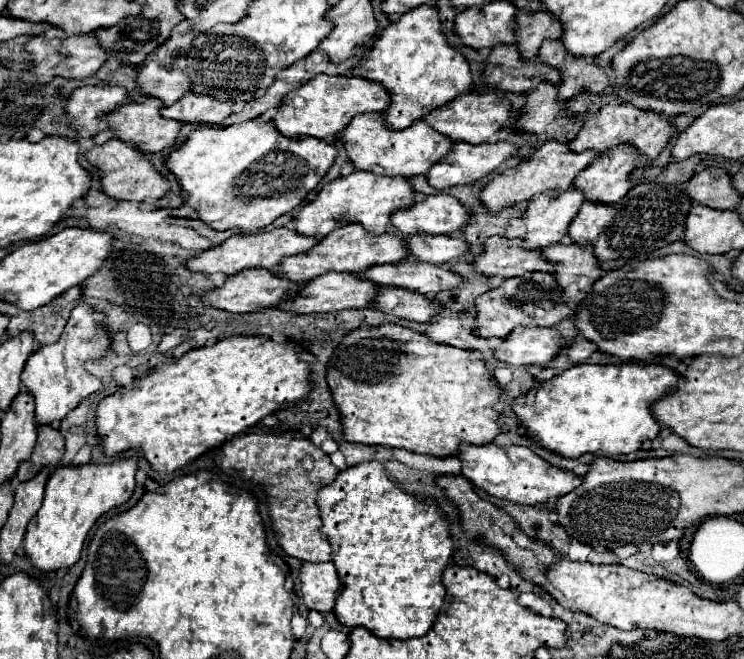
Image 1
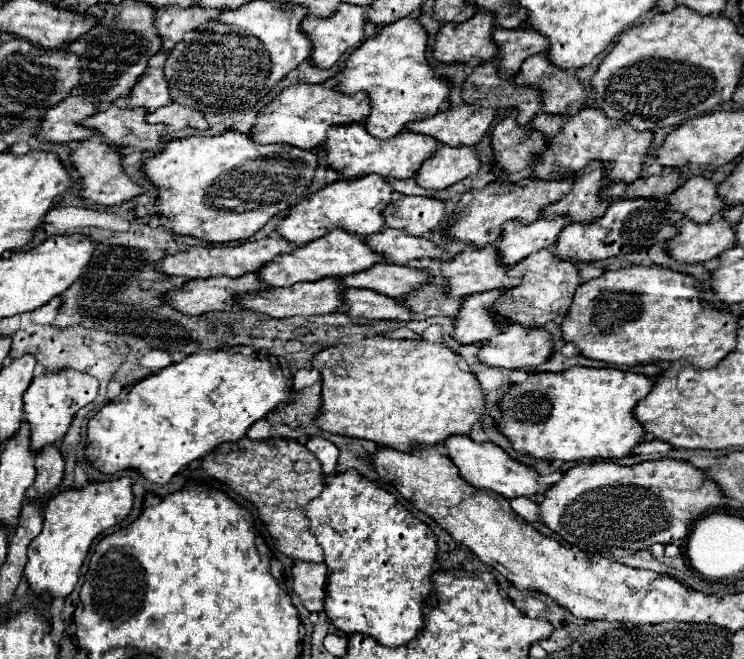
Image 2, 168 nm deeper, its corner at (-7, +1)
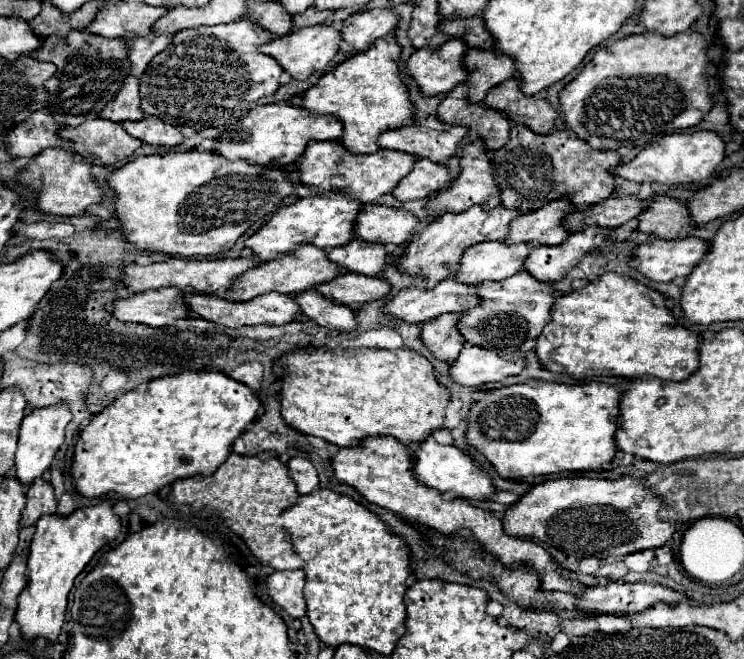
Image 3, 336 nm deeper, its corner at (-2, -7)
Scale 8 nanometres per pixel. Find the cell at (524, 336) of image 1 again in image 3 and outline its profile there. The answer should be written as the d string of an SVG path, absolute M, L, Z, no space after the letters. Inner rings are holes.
M465 346L457 360L449 366L449 376L461 386L481 386L487 382L497 382L505 376L515 376L525 368L519 354L509 358L497 354L495 350L485 350L477 346Z

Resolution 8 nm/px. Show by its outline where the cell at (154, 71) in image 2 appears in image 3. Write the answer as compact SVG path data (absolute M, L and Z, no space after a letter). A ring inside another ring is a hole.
M127 76L127 80L123 82L123 88L119 90L119 94L115 96L115 100L111 100L111 104L107 104L103 108L103 112L99 114L99 118L111 120L111 122L125 122L125 120L143 120L145 114L139 108L139 84L135 76Z

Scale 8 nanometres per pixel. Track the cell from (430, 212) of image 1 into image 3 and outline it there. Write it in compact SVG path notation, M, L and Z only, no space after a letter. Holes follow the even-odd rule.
M365 204L355 220L355 236L359 240L395 246L407 242L411 230L417 226L417 218L409 212L379 204Z

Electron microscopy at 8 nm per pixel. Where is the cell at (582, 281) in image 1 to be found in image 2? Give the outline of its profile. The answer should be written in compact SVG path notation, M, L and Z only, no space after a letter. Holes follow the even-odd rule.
M540 250L520 264L512 266L510 276L522 276L522 284L504 292L504 296L492 306L496 316L506 316L510 324L522 324L526 328L544 326L550 320L564 316L574 300L576 288L584 282L578 272L578 264L574 260L560 260L550 250Z

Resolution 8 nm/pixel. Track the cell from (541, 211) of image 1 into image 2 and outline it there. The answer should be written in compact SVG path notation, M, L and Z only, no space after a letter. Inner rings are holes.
M554 216L552 220L536 220L532 224L520 224L520 220L510 220L502 228L504 240L498 244L500 256L504 264L514 266L526 256L542 250L552 248L562 232L562 228L570 220L564 220L564 216Z

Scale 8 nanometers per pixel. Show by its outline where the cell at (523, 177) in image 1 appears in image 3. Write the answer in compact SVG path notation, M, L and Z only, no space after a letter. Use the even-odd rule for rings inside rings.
M471 206L467 212L461 214L443 214L441 218L433 220L427 228L423 228L421 232L417 232L413 236L413 240L409 242L409 246L405 248L405 252L397 258L397 268L403 274L409 276L421 276L427 282L441 282L449 276L453 276L453 272L459 268L459 260L461 254L479 242L487 242L487 240L503 240L507 238L507 230L509 230L509 222L513 218L517 218L521 212L511 212L503 206L497 206L489 212L481 212L481 206Z

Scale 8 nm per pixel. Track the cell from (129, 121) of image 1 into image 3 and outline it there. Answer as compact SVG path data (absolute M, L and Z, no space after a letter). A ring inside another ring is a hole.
M103 118L87 120L87 124L81 124L79 128L59 128L59 138L75 144L71 152L103 166L113 166L115 162L129 158L141 146L141 142L129 136L119 122Z

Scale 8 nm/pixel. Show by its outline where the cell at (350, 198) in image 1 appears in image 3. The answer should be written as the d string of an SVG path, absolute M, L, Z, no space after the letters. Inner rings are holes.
M327 192L325 196L309 196L297 200L295 204L281 206L275 210L269 222L265 222L253 236L245 240L245 246L253 250L253 256L261 262L275 260L293 252L301 244L313 244L317 248L335 248L351 242L355 238L355 218L361 210L361 202L347 198L339 192Z

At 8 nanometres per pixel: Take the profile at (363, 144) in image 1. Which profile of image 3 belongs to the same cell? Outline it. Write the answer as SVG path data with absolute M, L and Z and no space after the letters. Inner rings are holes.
M333 140L333 142L311 142L305 148L297 168L299 168L299 182L309 186L313 194L323 196L325 192L335 190L363 204L371 204L379 196L393 192L397 182L403 176L407 176L407 172L413 168L413 162L415 158L411 154L393 152L393 150L377 150L365 156L349 154L347 150L343 150L341 142Z

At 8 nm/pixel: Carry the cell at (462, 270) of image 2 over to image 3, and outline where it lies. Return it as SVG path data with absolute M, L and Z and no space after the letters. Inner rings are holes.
M447 278L447 280L441 280L439 284L435 284L433 288L417 288L417 286L403 288L385 306L381 306L381 312L389 314L389 316L395 316L399 320L405 320L409 324L423 324L423 322L433 320L433 318L437 318L441 314L447 314L447 312L463 314L469 308L473 308L475 304L479 304L479 298L469 292L467 284L461 284L461 282L453 280L453 278Z

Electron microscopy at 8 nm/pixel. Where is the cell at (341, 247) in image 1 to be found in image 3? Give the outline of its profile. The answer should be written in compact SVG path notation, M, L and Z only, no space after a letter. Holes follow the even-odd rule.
M307 244L307 246L299 246L295 252L289 252L287 256L283 256L279 260L269 260L269 262L263 262L259 266L249 268L245 274L235 278L235 284L233 284L233 288L227 290L225 298L233 300L233 302L245 302L245 300L251 300L251 298L267 294L267 292L299 294L299 292L305 292L309 288L315 288L317 284L333 280L341 272L343 270L327 258L325 250Z

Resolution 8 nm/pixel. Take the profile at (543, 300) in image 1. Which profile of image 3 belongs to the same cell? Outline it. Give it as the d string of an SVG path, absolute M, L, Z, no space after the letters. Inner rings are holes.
M443 314L421 326L421 342L425 348L429 348L437 360L447 364L451 364L463 348L463 338L457 332L457 320L459 314Z

